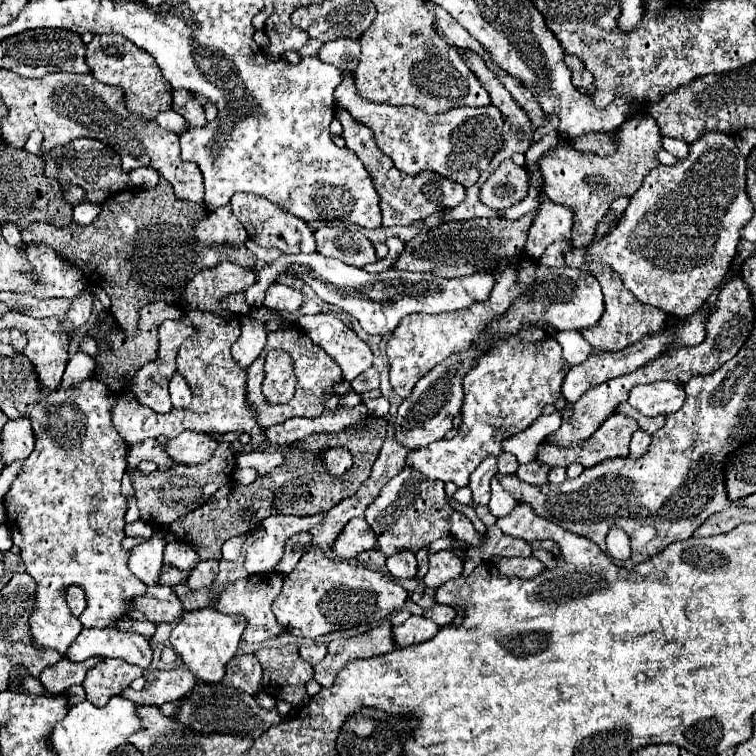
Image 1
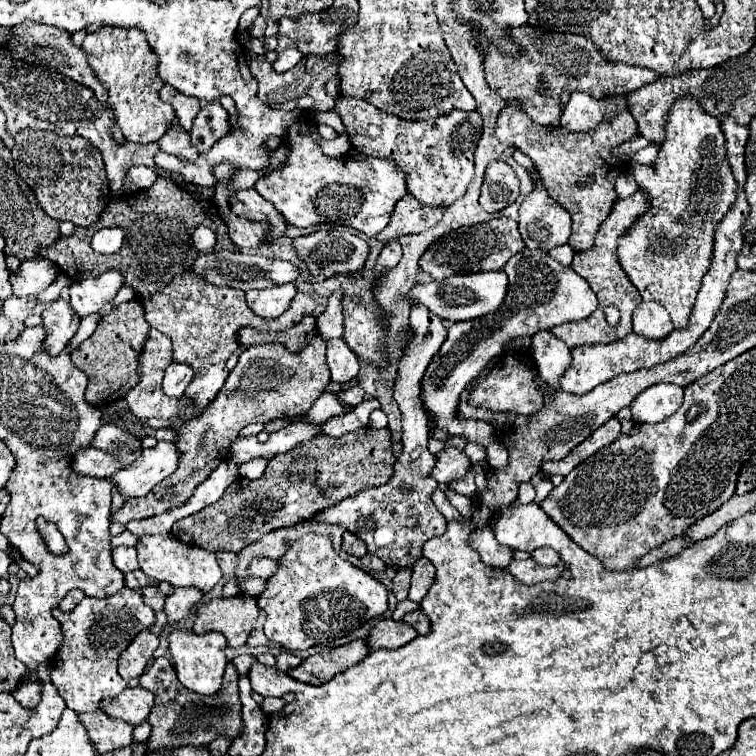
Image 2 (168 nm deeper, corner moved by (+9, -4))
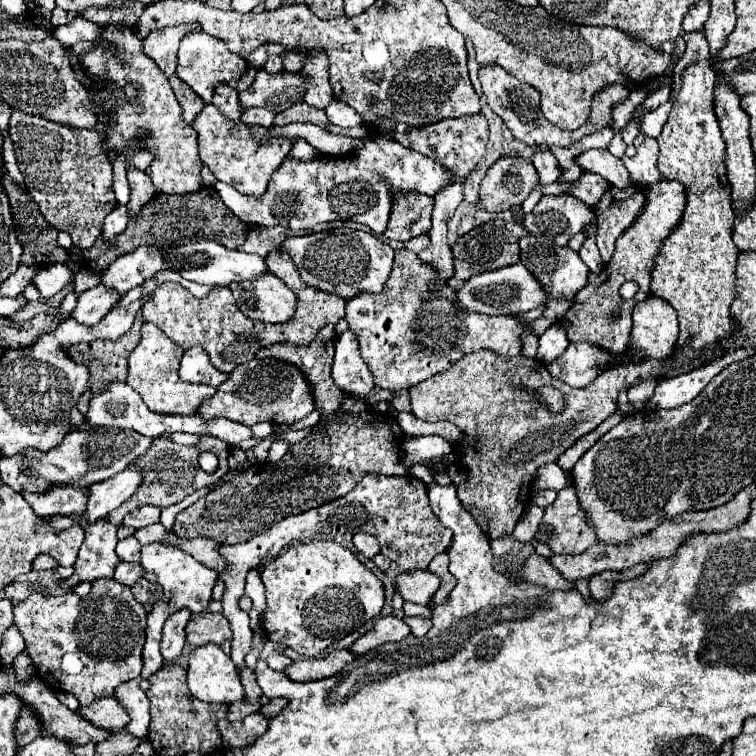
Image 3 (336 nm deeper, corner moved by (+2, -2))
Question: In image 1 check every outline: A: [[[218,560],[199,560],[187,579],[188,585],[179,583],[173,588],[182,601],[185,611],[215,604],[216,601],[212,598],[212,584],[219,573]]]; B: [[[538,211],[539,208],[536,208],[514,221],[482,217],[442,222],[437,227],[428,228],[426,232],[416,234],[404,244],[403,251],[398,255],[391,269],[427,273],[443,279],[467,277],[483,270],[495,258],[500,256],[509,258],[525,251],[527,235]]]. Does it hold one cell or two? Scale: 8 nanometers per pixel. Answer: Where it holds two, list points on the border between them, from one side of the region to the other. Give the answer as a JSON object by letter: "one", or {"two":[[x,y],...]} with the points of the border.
{"A":{"two":[[211,586],[196,590],[187,587]]},"B":"one"}

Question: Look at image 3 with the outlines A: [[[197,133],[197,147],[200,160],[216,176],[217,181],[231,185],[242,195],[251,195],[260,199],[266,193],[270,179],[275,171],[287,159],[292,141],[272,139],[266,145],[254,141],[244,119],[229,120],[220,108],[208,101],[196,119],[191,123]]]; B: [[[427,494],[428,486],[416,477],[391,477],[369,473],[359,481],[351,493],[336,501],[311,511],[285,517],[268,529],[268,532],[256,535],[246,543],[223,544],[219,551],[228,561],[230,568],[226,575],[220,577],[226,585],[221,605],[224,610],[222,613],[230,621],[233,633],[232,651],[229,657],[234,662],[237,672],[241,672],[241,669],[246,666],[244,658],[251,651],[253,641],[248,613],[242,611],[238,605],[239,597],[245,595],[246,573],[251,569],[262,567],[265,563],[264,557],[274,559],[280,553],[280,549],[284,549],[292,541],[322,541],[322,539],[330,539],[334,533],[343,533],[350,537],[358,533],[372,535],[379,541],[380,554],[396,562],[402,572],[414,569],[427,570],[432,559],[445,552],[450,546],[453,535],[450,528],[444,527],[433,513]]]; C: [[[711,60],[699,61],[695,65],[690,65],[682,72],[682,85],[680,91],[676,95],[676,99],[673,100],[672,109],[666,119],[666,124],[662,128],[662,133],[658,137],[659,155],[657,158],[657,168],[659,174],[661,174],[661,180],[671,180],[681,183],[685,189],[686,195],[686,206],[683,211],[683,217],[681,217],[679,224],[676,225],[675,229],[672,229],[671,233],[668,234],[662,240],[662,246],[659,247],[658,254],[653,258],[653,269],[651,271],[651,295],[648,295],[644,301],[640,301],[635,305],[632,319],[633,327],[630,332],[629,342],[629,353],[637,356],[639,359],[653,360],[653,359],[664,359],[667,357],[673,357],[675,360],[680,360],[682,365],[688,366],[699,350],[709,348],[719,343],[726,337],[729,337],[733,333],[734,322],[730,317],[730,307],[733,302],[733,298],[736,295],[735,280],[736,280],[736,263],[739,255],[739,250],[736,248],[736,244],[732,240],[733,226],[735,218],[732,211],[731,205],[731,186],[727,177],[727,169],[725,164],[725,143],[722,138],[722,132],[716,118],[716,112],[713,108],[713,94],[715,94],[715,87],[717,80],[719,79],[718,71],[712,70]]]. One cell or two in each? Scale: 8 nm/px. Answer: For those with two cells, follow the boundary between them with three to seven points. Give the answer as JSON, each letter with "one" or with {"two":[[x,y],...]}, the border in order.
{"A":"one","B":"one","C":{"two":[[651,295],[663,298],[675,311],[679,330],[675,348],[671,352],[672,356]]}}

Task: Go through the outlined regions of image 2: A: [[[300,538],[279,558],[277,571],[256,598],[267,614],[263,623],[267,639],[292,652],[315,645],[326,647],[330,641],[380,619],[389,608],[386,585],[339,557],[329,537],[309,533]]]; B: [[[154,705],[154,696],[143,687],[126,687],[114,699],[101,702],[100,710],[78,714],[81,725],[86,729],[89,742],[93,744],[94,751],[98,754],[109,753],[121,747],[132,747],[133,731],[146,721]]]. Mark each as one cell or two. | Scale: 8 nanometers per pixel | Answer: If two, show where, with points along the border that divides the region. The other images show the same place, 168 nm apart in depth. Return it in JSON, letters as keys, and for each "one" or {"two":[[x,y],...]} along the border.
{"A":"one","B":{"two":[[100,710],[110,717],[128,722],[134,727]]}}

